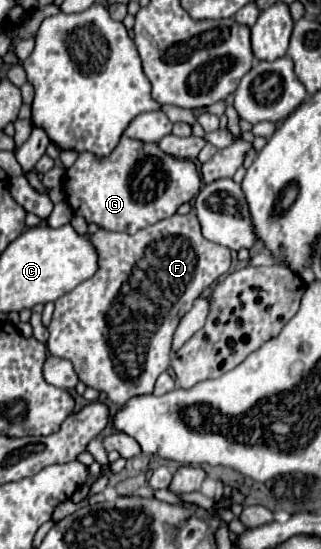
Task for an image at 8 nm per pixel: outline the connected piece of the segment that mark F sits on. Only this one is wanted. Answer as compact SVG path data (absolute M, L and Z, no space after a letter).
M176 213L134 235L100 229L90 241L98 251L100 269L94 277L86 279L54 303L56 307L48 325L50 339L46 347L54 357L72 361L82 383L106 393L112 403L124 405L130 397L152 393L154 381L170 365L172 337L178 321L192 309L196 297L228 273L232 257L230 249L202 237L202 227L194 213Z

